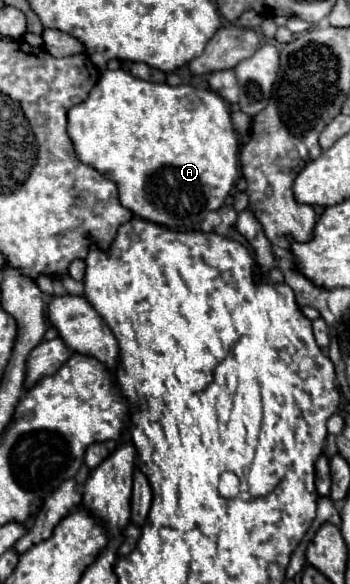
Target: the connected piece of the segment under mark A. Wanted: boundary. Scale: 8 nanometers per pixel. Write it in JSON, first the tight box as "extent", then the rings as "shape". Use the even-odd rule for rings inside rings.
{"extent":[68,70,240,232],"shape":[[[106,70],[90,96],[68,110],[68,136],[76,156],[118,186],[120,204],[136,216],[170,230],[194,232],[208,212],[218,210],[240,176],[238,138],[224,98],[194,86],[146,82],[126,70]]]}

